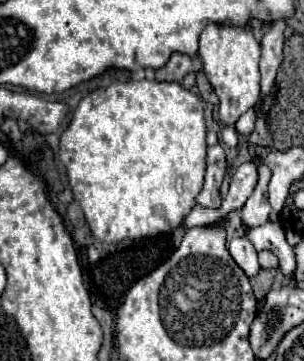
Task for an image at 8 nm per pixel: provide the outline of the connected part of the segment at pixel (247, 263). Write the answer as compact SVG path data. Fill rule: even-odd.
M233 238L229 242L229 254L247 276L255 276L261 270L257 262L257 252L247 238Z

